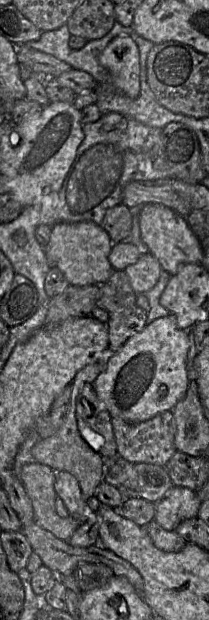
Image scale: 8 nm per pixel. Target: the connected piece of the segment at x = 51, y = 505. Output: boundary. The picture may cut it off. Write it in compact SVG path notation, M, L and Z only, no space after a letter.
M32 461L23 466L19 480L31 501L34 522L55 537L67 541L79 526L79 520L68 516L60 517L56 512L55 471Z

